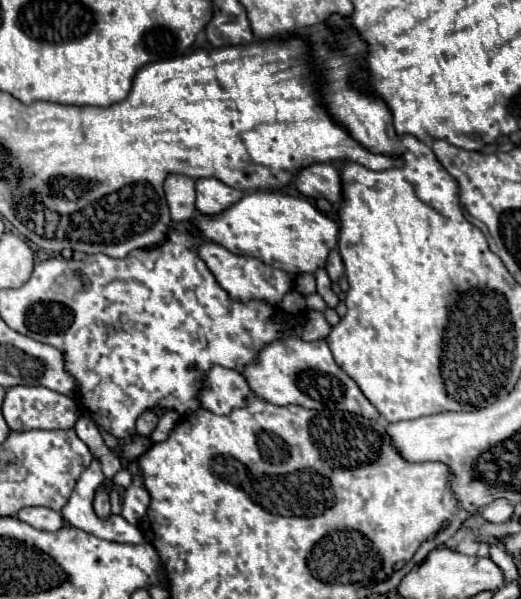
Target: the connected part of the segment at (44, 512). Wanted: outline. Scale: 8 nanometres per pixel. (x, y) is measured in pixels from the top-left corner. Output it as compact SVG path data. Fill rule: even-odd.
M26 507L18 513L18 519L42 531L58 531L64 525L62 515L48 507Z

